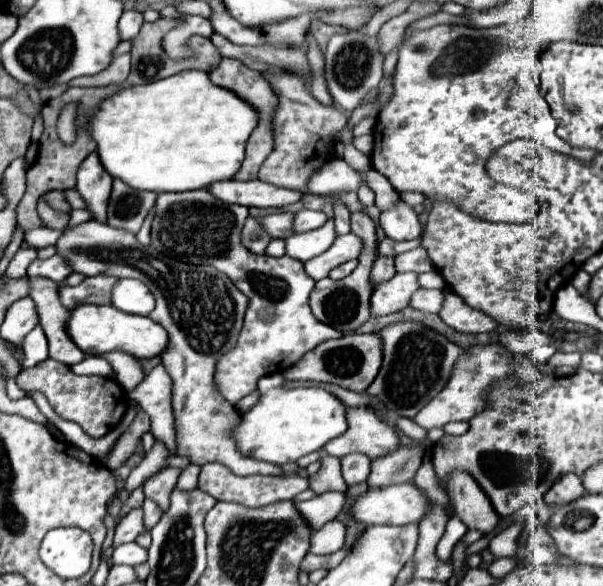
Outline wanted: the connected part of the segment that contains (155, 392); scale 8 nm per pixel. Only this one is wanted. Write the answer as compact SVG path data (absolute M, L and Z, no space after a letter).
M156 366L132 392L130 402L136 402L152 420L152 434L168 446L168 454L176 456L176 426L170 408L170 376L164 366Z

